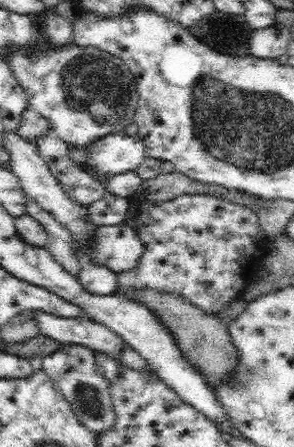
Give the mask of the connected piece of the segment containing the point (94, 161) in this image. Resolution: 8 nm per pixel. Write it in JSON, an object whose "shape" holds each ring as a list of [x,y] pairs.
{"shape":[[[120,131],[104,136],[92,144],[92,148],[87,150],[87,166],[107,176],[124,175],[138,168],[145,156],[140,137],[132,138]]]}

